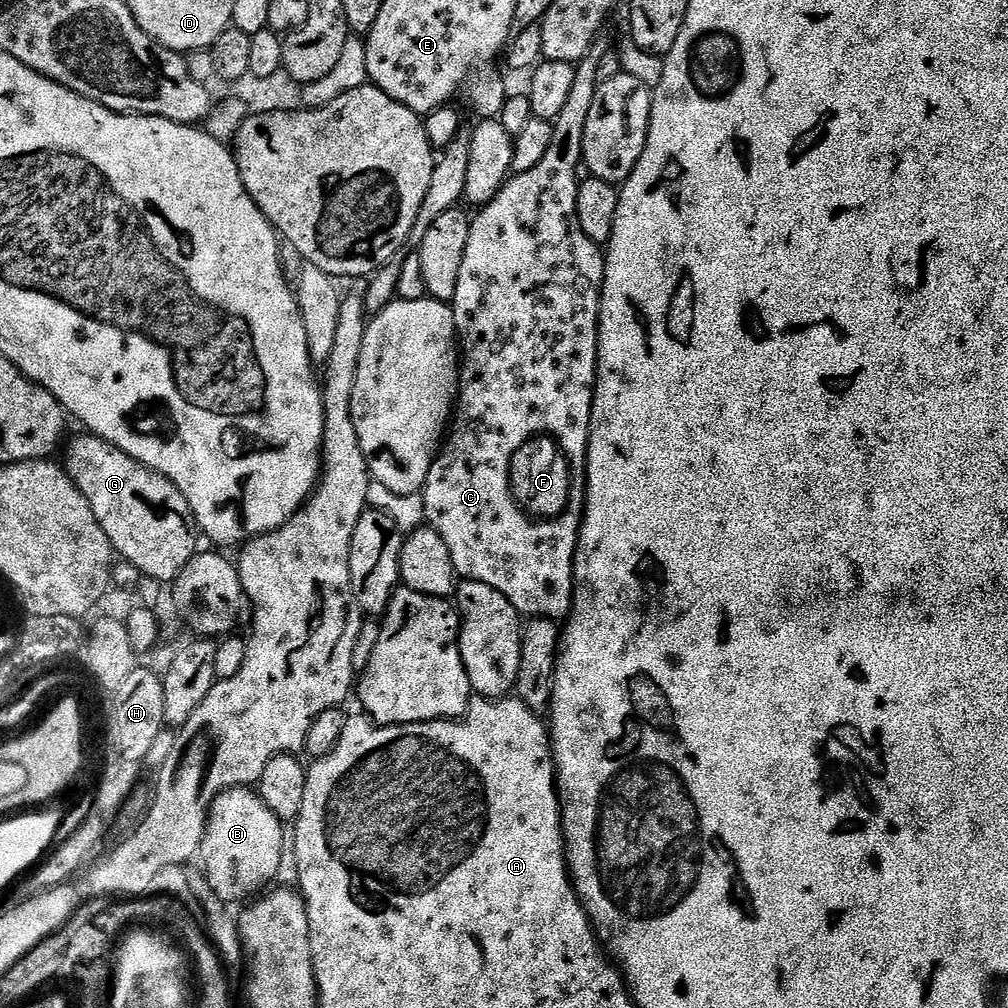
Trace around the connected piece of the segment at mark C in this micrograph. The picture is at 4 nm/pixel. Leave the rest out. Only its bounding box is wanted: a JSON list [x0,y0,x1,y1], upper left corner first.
[422,54,604,622]

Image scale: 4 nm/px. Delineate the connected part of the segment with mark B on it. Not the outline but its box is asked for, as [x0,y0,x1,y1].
[199,787,284,901]

